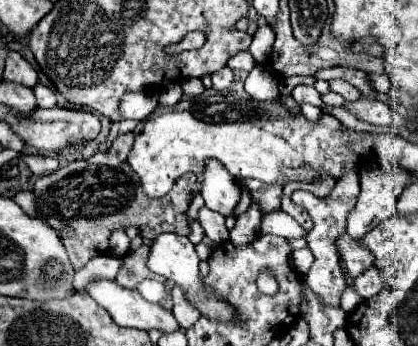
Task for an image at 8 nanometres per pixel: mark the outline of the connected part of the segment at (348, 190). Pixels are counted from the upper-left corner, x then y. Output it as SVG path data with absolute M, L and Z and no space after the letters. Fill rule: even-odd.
M350 172L350 174L344 174L336 182L336 186L328 198L319 199L304 190L297 190L292 194L292 202L306 206L306 210L310 210L310 216L314 220L314 228L308 232L306 240L308 240L308 248L314 252L316 260L314 260L314 266L310 268L310 272L306 274L306 284L330 306L340 306L340 296L346 288L346 278L340 268L338 250L334 250L334 242L342 236L342 232L346 232L346 216L356 206L358 192L360 192L358 174Z

